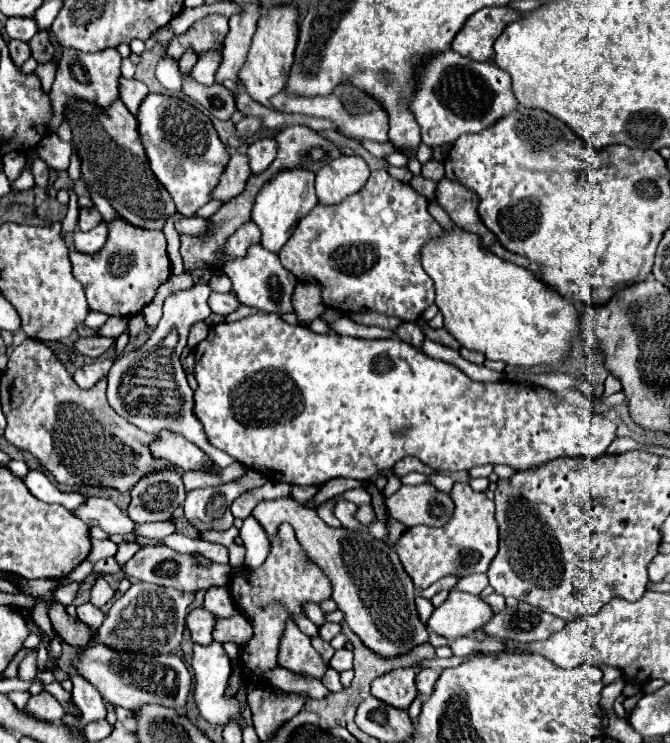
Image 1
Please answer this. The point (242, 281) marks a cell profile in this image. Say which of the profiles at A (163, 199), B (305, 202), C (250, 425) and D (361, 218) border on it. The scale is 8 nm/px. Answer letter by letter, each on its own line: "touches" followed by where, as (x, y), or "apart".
A: apart
B: touches (267, 249)
C: touches (270, 313)
D: touches (286, 268)

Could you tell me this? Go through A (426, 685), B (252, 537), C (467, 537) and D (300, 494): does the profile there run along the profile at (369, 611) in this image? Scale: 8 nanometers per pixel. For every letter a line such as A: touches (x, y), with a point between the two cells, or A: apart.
A: apart
B: touches (260, 524)
C: touches (404, 568)
D: touches (297, 500)

